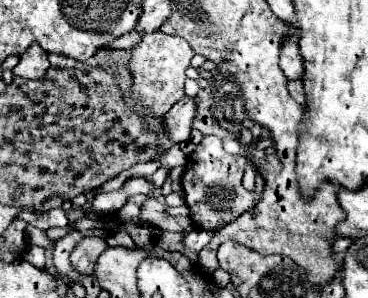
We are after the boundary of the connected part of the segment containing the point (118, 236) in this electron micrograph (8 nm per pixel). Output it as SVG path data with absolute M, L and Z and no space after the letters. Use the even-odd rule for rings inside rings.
M116 231L114 235L108 235L108 239L106 239L106 243L110 245L110 247L128 247L128 249L134 249L136 245L134 245L134 241L130 239L130 235L126 233L126 231Z

